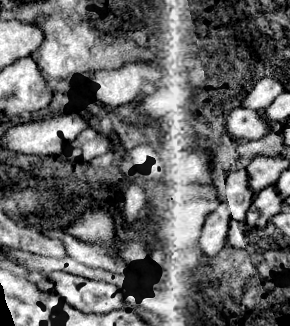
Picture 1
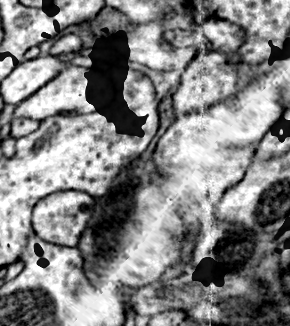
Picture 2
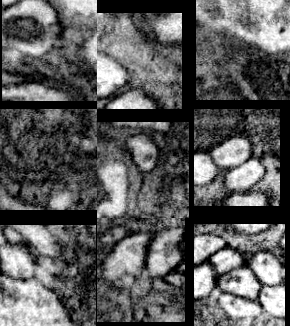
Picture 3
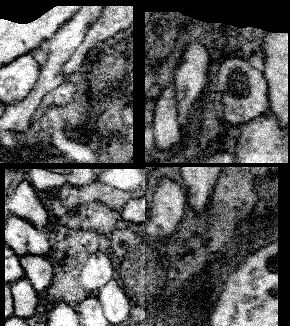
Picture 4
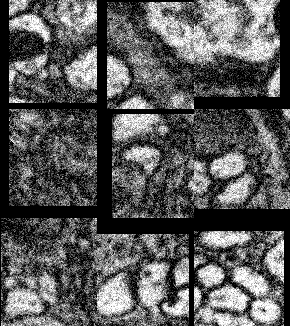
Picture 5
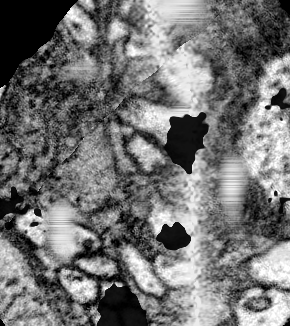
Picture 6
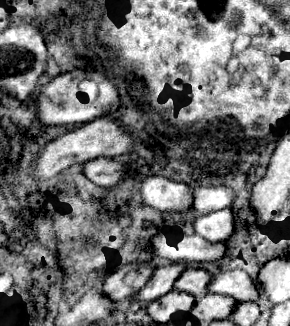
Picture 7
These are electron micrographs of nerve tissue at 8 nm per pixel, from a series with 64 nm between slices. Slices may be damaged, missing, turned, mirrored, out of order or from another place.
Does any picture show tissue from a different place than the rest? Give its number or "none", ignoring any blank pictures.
2

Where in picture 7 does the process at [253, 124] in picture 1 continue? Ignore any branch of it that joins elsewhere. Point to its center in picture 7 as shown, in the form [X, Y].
[159, 193]

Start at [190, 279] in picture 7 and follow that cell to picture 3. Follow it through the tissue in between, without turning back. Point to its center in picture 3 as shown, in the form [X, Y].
[227, 259]

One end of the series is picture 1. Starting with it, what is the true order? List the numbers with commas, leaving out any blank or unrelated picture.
1, 4, 3, 5, 6, 7

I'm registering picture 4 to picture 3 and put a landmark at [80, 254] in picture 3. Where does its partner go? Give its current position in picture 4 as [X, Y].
[15, 133]

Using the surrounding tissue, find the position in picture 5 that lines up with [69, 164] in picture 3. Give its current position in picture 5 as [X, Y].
[72, 169]

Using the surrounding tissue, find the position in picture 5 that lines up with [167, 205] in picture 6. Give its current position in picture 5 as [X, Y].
[181, 179]

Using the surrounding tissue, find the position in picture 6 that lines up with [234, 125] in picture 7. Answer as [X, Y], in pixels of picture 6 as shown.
[250, 204]

